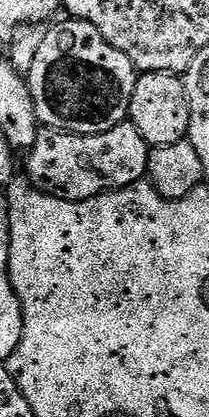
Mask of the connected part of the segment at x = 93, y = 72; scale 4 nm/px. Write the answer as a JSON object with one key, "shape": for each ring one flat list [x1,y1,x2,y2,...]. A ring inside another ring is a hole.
{"shape":[[64,17,61,23,55,23,41,37,40,44,32,55,32,64,26,70,37,120,45,128,69,131,71,135,97,135,114,129,114,125,129,118,128,110,138,78,136,66,130,61,130,57,126,57,126,53,118,53,118,49,114,49,114,45,110,45,110,41,106,41,106,37,102,37,102,33,94,29,94,25,71,17]]}

